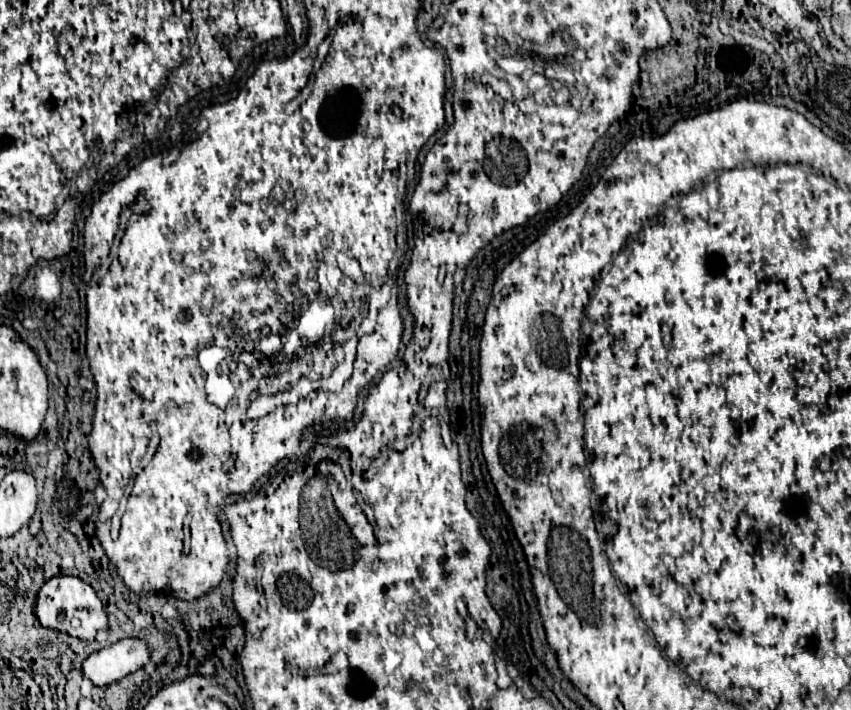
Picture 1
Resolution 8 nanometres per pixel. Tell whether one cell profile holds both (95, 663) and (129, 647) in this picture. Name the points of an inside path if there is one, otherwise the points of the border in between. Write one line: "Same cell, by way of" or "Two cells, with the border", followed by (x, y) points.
Same cell, by way of (112, 655)

